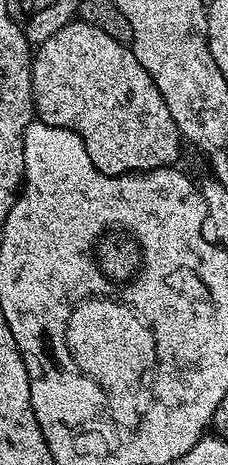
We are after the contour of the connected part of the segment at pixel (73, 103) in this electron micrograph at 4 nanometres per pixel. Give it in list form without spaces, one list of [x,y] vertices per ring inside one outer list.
[[[79,21],[67,23],[65,27],[58,29],[58,33],[54,33],[54,37],[50,37],[50,41],[39,44],[35,48],[32,60],[32,105],[35,118],[39,122],[78,133],[78,137],[82,137],[82,145],[86,145],[86,153],[90,153],[90,161],[94,161],[94,169],[98,169],[104,175],[134,175],[179,164],[182,136],[176,127],[174,117],[170,117],[170,109],[166,109],[166,101],[162,97],[158,85],[154,85],[150,73],[146,73],[146,69],[142,69],[131,46],[118,42],[114,37],[110,37],[110,33],[102,33],[102,29],[94,29],[94,25]]]

